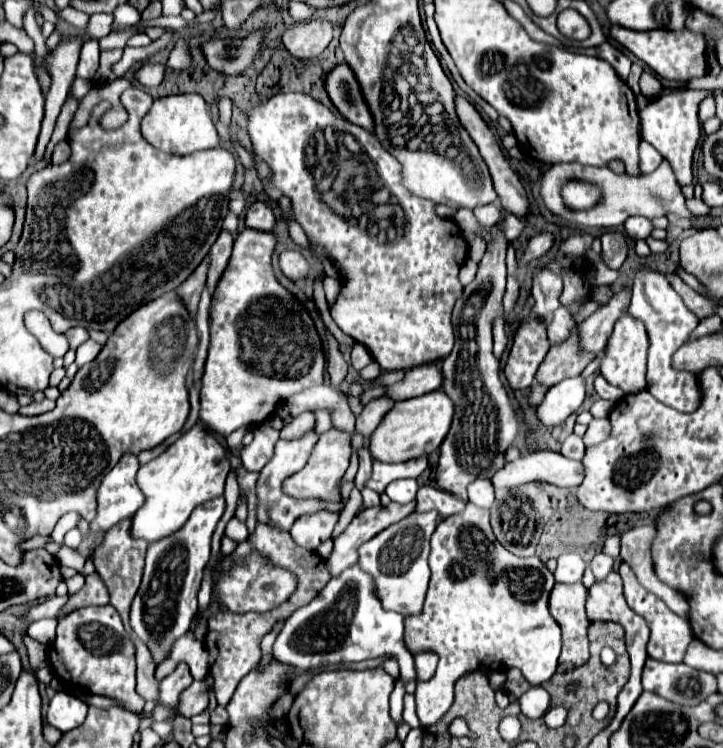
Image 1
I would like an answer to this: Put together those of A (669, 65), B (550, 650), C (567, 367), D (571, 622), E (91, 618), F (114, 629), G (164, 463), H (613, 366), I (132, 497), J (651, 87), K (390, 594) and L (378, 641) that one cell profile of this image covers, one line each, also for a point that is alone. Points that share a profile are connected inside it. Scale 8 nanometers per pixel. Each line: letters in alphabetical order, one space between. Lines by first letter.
A
B
C
D
E F
G
H
I
J
K
L

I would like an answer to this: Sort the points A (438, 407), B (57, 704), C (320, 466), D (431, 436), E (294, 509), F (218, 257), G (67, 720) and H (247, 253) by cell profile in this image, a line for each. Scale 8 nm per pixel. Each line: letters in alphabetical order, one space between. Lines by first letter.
A D
B G
C
E
F
H

